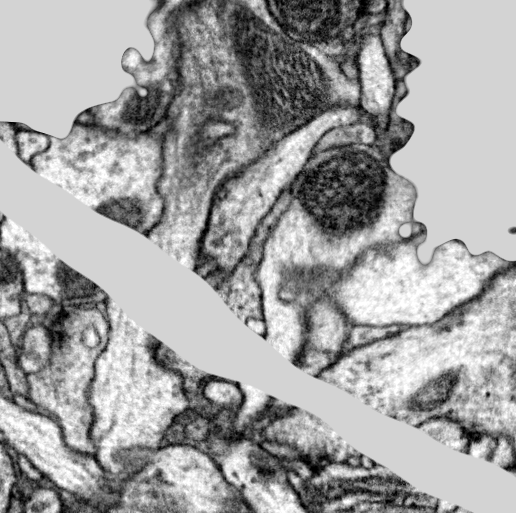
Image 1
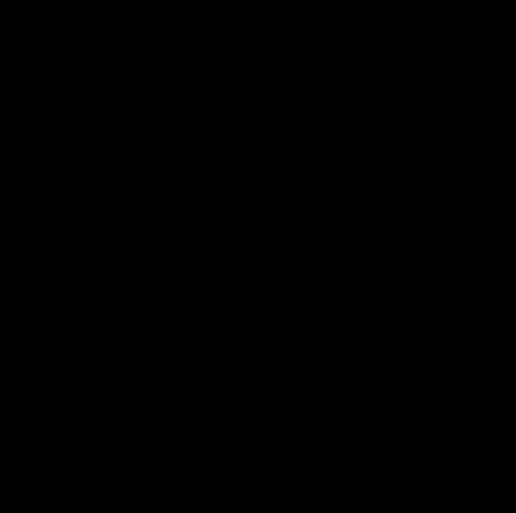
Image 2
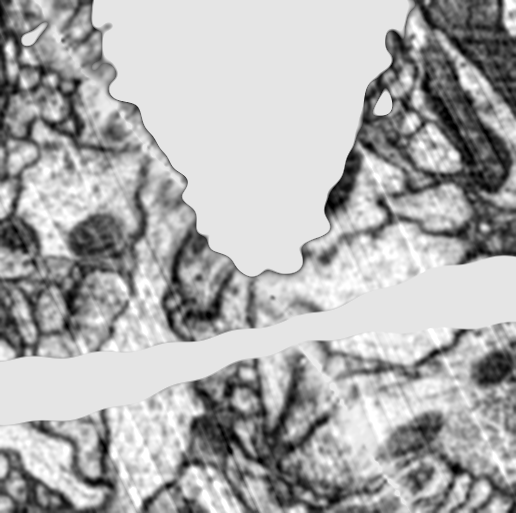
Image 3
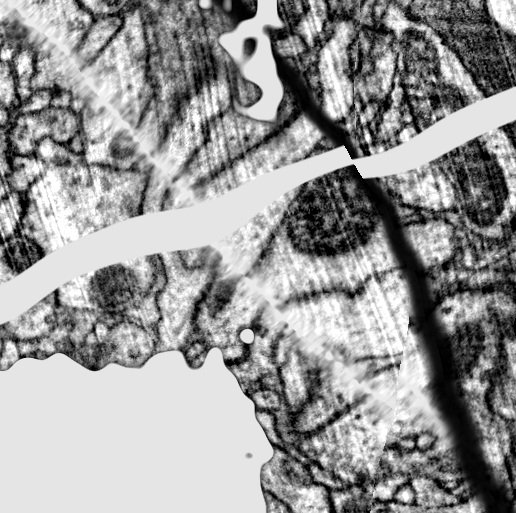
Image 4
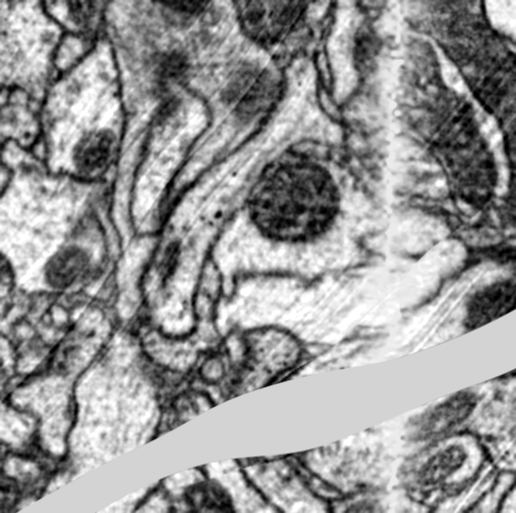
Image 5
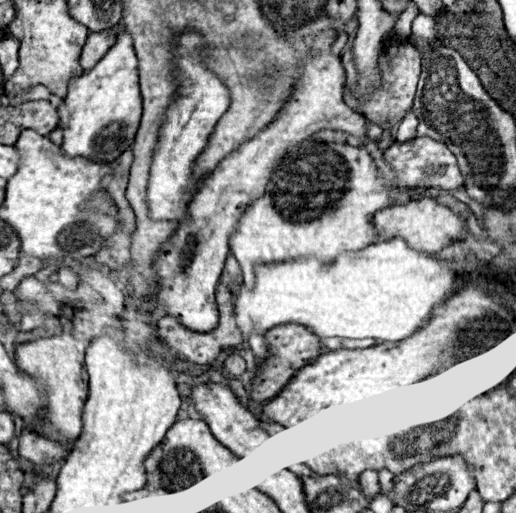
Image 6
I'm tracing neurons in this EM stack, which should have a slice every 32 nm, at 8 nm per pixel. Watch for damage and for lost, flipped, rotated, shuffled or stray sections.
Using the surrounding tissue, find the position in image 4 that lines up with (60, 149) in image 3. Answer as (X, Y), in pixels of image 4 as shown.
(69, 164)

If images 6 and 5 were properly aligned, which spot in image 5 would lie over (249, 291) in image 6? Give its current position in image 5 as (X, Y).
(227, 296)

